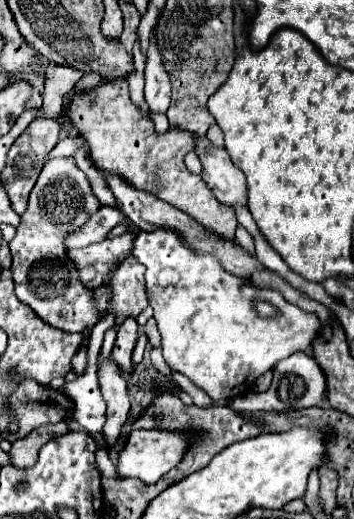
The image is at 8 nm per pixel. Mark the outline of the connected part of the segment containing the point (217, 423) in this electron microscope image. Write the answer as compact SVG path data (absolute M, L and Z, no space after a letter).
M160 396L148 410L142 412L142 416L138 418L138 422L134 422L134 428L162 428L162 430L196 430L196 428L200 428L200 430L208 432L202 438L194 438L194 448L190 448L186 452L186 458L178 464L178 472L174 472L174 480L170 480L170 482L186 478L188 474L192 474L192 472L208 466L210 460L218 452L222 452L226 446L230 446L234 442L240 442L240 440L246 440L246 438L254 438L254 436L258 436L262 432L256 424L242 420L228 406L210 406L210 408L186 406L176 396Z

